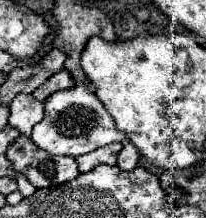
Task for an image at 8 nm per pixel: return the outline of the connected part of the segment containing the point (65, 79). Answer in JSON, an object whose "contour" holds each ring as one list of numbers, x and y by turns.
{"contour":[[63,69,55,75,51,75,41,87,37,87,37,91,33,91,33,97,39,99,39,101,45,101,49,95,57,93,57,91,65,91,65,89,73,89,75,87,75,81,73,77]]}

